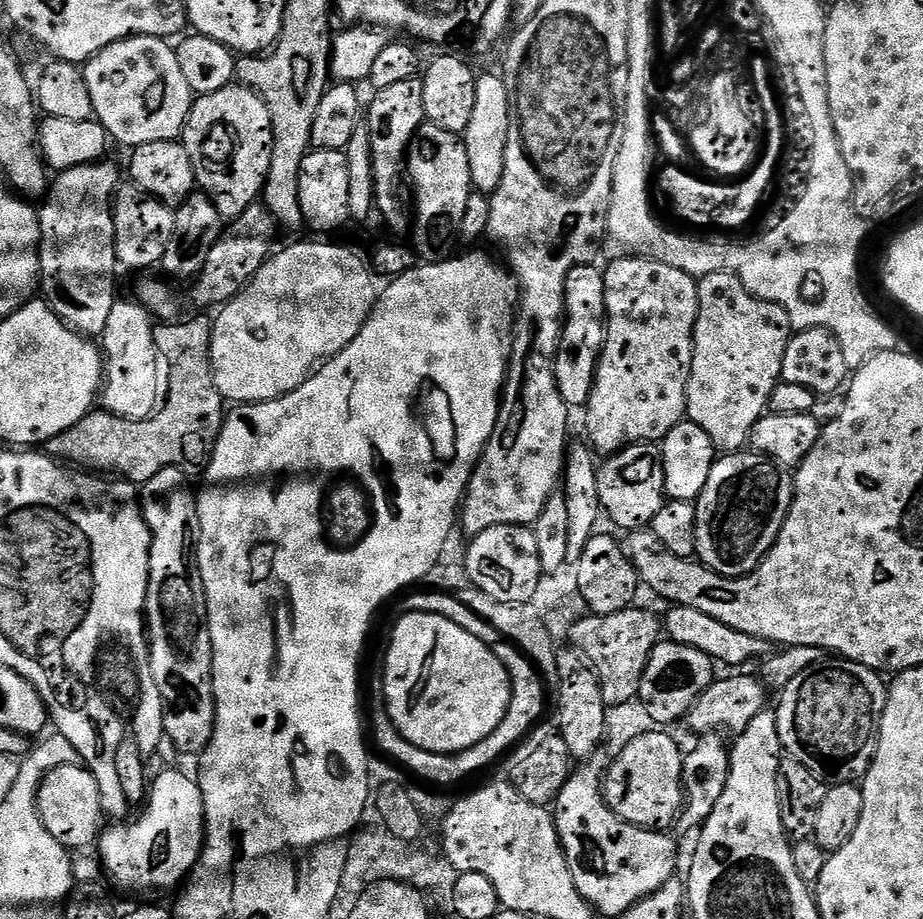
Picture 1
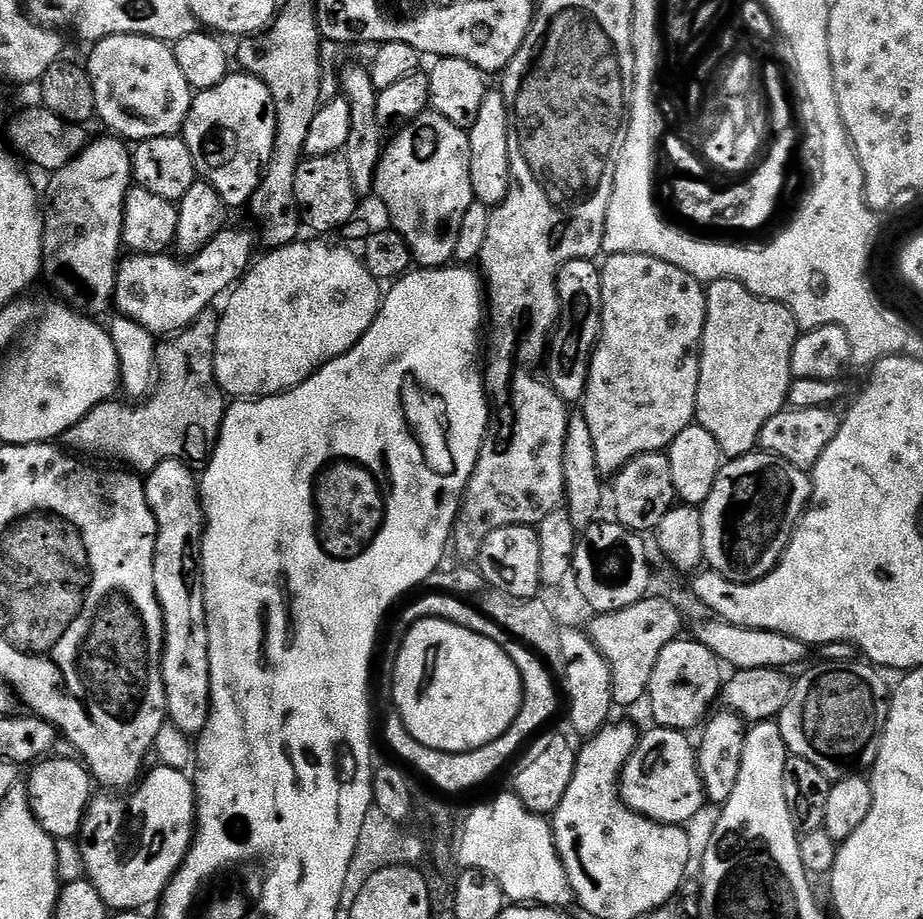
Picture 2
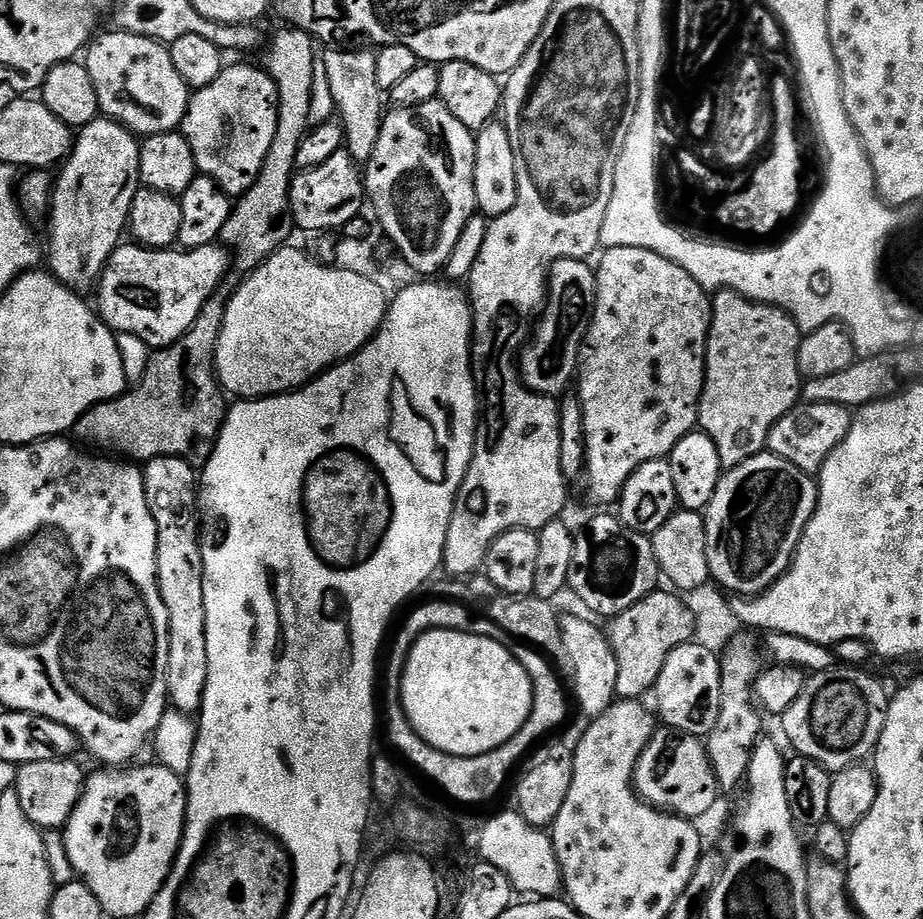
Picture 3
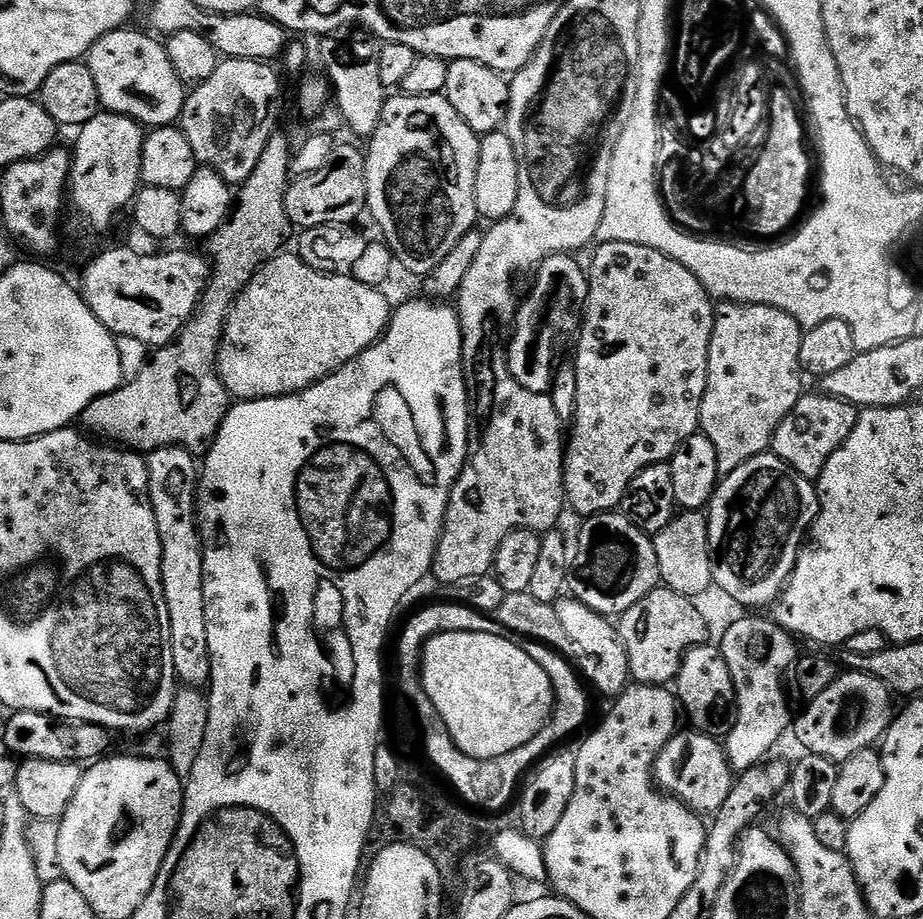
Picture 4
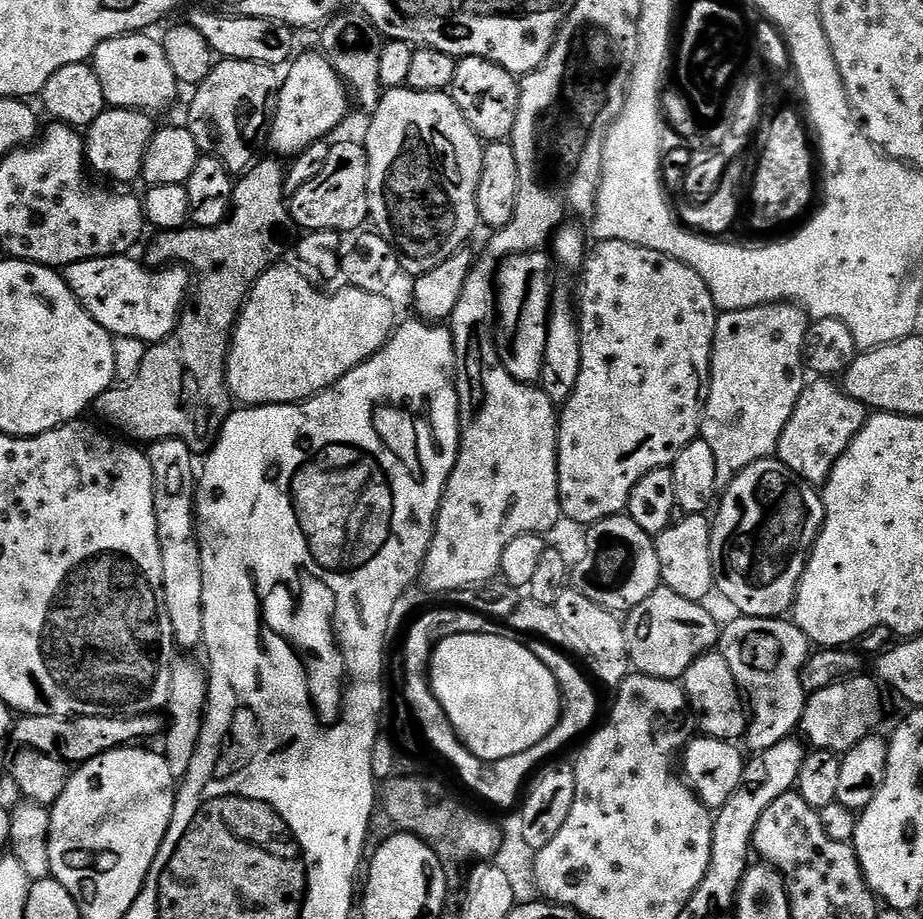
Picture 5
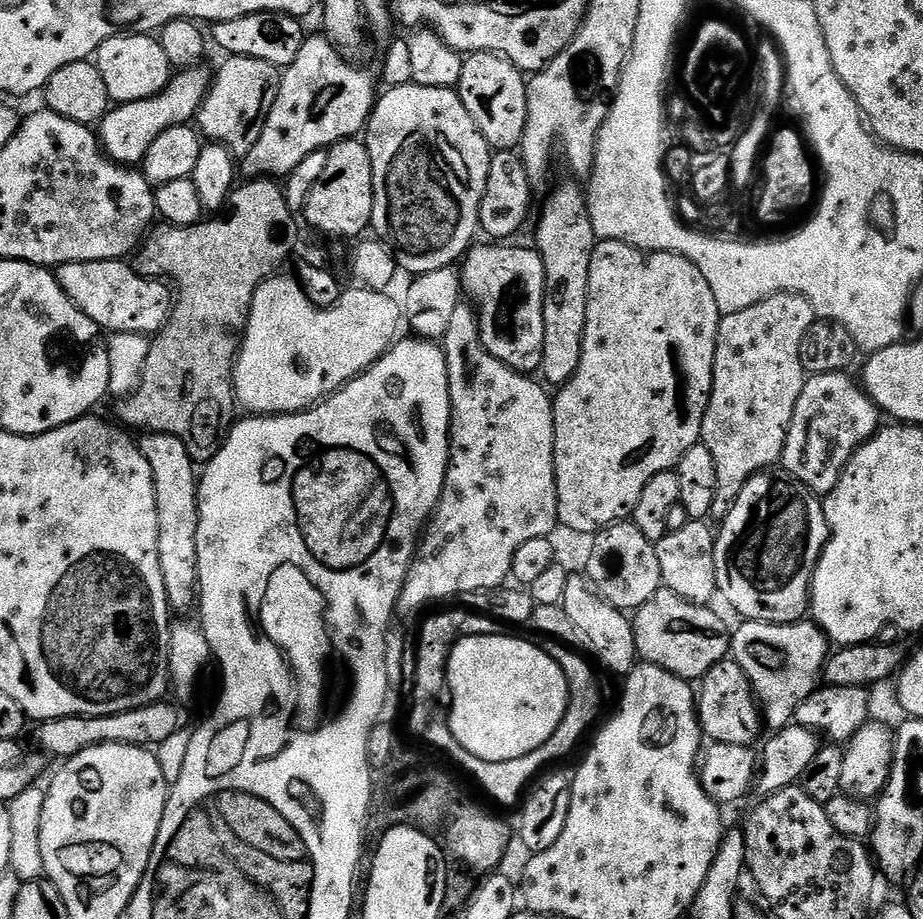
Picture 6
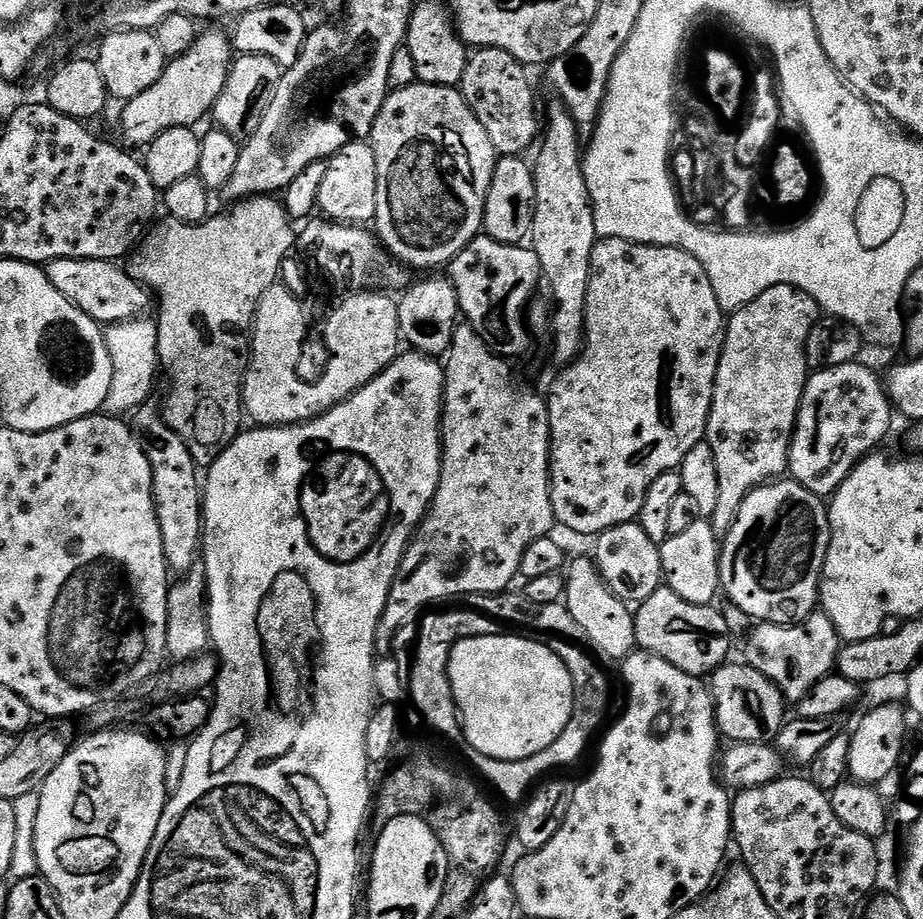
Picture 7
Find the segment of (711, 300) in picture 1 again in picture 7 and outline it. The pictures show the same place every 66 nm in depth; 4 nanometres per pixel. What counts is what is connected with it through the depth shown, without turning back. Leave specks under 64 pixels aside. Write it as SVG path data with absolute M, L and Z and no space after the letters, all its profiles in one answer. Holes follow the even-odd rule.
M783 284L768 288L758 294L754 302L743 304L727 317L706 433L706 442L710 450L714 450L714 466L718 466L718 506L714 506L714 514L710 518L714 534L718 537L723 538L728 533L742 502L754 489L788 472L788 451L796 428L796 411L800 408L810 375L807 362L802 358L792 360L792 355L803 353L806 338L821 316L821 306L810 298L810 294Z

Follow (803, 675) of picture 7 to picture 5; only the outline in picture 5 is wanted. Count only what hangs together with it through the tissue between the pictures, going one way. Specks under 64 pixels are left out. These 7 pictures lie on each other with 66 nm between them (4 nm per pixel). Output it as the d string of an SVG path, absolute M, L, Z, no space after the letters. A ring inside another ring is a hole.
M737 615L735 619L723 625L718 651L726 658L737 686L746 693L750 709L746 741L757 753L778 746L778 742L789 739L799 729L806 703L800 675L810 655L810 641L788 618Z

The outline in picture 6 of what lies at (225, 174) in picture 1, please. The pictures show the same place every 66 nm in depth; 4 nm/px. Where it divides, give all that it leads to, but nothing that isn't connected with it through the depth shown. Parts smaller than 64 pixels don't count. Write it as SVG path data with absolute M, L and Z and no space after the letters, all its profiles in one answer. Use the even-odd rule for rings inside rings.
M228 56L210 80L210 87L204 101L196 114L195 123L205 141L214 144L225 144L232 155L243 158L254 150L254 142L262 138L266 118L278 98L281 69L270 62L262 62L249 56Z

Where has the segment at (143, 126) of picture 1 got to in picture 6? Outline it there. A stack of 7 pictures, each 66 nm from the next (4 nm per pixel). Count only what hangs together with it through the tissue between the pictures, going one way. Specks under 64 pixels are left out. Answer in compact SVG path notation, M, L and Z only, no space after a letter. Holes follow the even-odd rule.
M121 34L110 38L96 51L94 63L102 74L102 82L106 82L109 101L116 104L154 98L174 75L172 63L166 58L159 39L152 34Z

